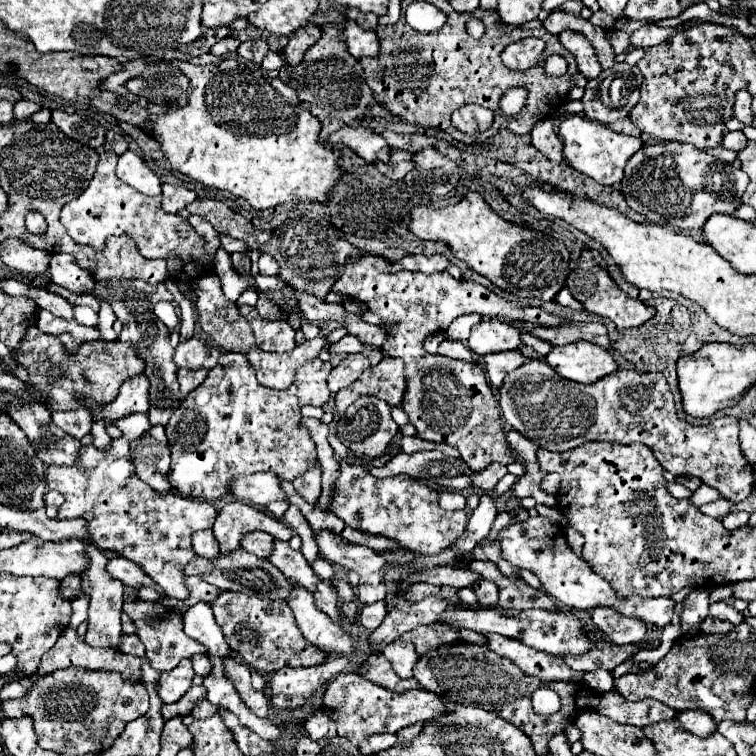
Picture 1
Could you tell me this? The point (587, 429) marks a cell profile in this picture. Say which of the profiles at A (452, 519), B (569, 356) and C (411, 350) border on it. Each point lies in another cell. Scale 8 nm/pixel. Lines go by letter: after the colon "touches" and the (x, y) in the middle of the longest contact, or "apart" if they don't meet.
A: apart
B: touches (572, 380)
C: touches (500, 412)

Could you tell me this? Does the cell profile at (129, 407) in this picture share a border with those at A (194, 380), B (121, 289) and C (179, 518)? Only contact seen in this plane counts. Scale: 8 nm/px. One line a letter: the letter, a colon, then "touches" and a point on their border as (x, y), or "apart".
A: apart
B: touches (150, 389)
C: touches (130, 414)

